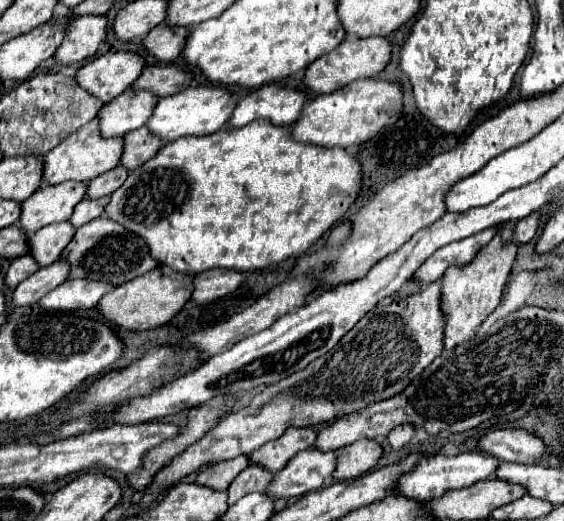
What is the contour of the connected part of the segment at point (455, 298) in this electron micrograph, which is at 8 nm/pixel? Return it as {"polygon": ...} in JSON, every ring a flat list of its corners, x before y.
{"polygon":[[496,235,478,257,466,267,450,267,442,277,442,303,440,309,444,313,444,349,452,349,468,339,480,329,484,319,500,305,502,289,510,275,512,263,516,257,514,243,506,243,500,235]]}

